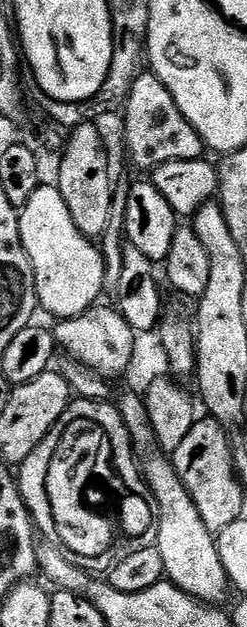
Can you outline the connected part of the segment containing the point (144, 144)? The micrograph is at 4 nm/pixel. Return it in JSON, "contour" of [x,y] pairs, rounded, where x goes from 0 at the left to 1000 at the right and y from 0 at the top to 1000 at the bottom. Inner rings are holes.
{"contour":[[[563,115],[543,123],[526,150],[510,156],[506,182],[510,239],[567,270],[619,274],[648,262],[680,262],[696,255],[794,255],[822,250],[826,234],[810,217],[777,198],[745,191],[745,179],[713,172],[696,147],[680,147],[680,140],[664,140],[656,129],[615,115]]]}

